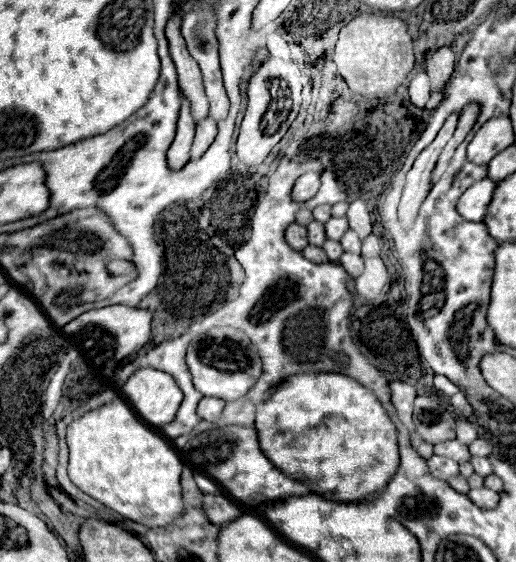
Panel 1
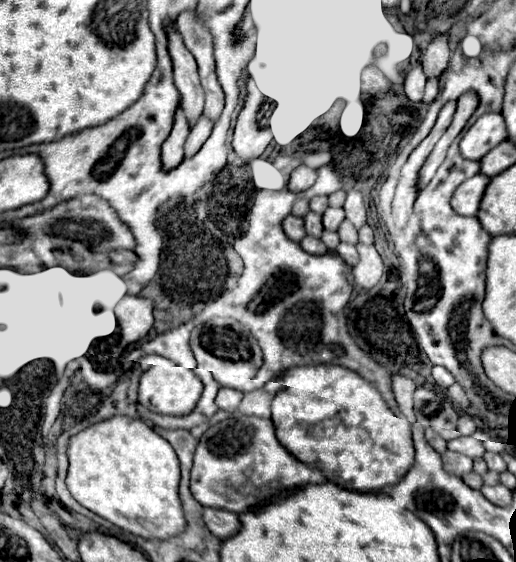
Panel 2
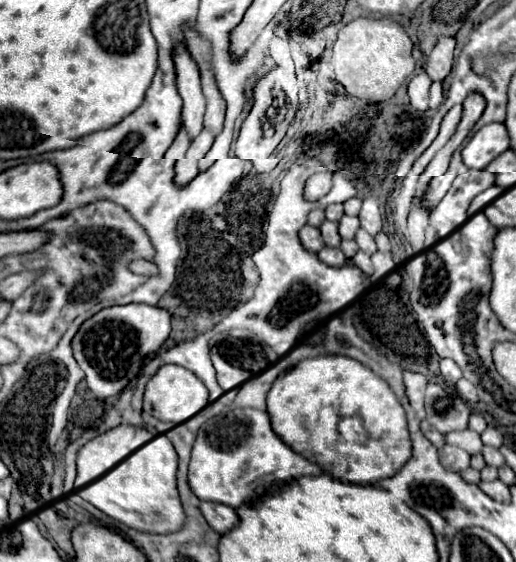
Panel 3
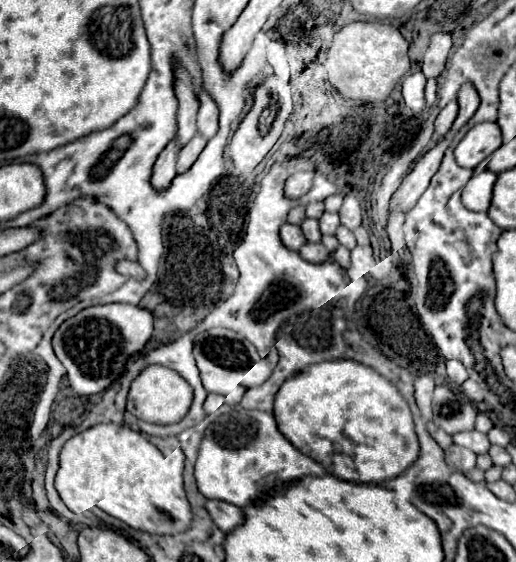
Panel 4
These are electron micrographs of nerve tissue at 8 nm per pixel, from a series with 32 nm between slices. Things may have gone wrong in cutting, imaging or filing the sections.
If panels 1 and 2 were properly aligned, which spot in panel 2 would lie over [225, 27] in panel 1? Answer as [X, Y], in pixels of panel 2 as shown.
[221, 21]

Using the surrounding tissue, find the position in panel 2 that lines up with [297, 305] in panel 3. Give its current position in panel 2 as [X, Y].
[278, 292]

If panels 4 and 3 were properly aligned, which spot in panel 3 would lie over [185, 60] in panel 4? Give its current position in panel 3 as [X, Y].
[188, 58]

